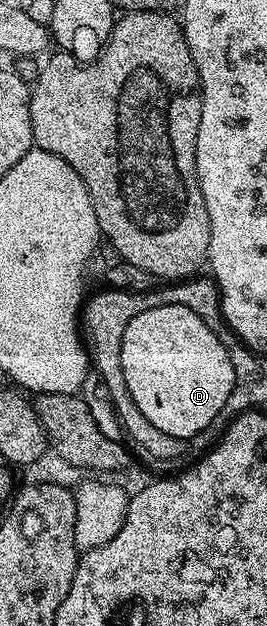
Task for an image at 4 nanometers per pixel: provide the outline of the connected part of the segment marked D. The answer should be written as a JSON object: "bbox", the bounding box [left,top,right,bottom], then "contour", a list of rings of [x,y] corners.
{"bbox":[120,304,236,440],"contour":[[[182,304],[138,312],[124,329],[120,359],[126,388],[142,415],[166,436],[185,440],[203,435],[214,416],[222,412],[222,404],[230,400],[236,379],[222,340]]]}

